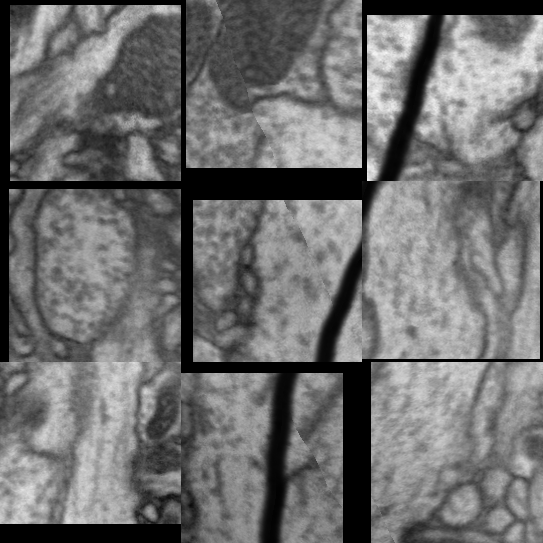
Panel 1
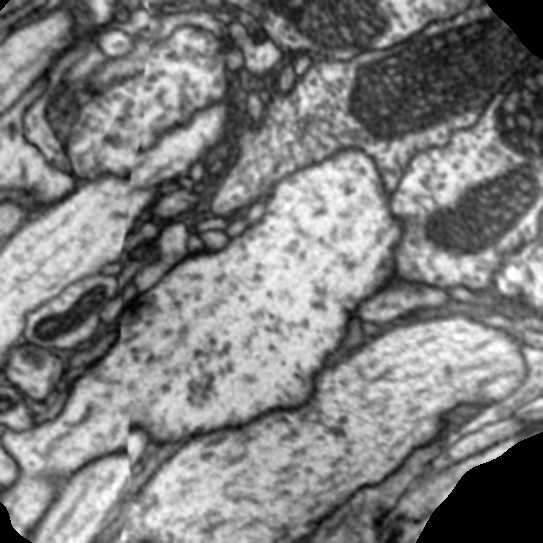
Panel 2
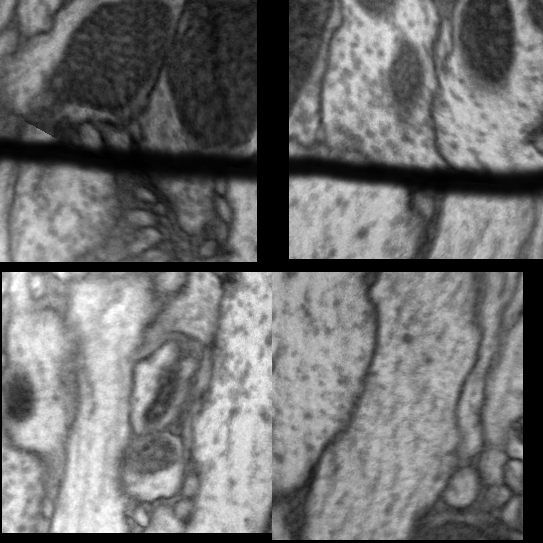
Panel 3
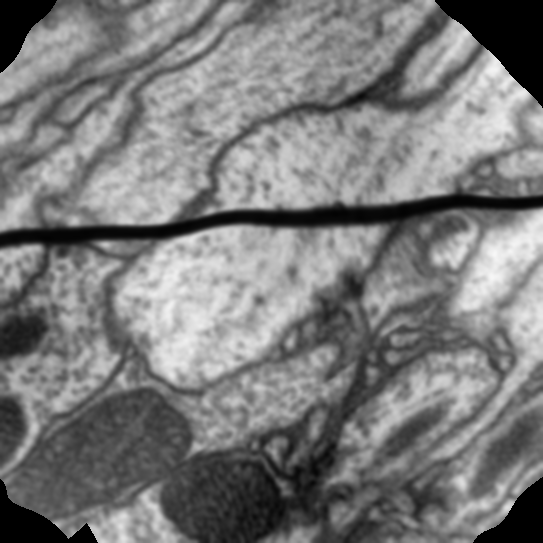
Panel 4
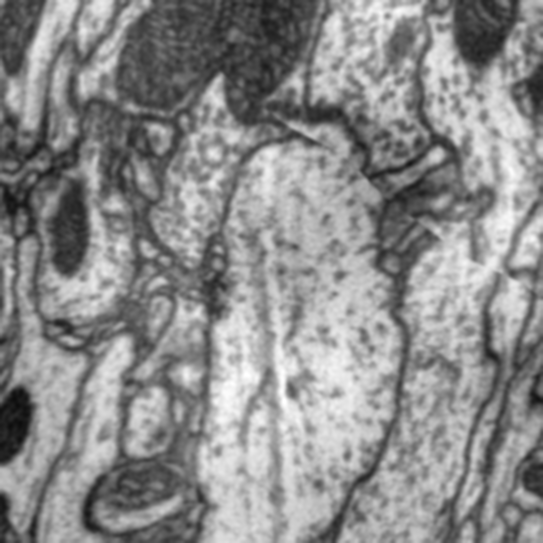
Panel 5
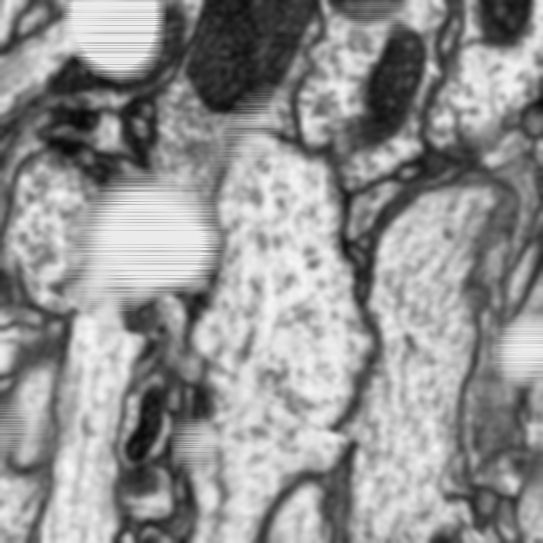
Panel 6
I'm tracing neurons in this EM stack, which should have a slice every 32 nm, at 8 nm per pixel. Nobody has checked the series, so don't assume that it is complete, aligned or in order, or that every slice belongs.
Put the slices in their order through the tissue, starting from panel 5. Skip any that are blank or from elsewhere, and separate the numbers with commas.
5, 4, 3, 1, 6, 2

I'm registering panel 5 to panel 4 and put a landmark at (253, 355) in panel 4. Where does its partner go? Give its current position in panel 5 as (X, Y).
(231, 224)

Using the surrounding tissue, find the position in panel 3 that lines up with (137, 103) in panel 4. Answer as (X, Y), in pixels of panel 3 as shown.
(472, 328)

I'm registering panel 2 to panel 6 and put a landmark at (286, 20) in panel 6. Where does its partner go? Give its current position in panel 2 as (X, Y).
(459, 96)

